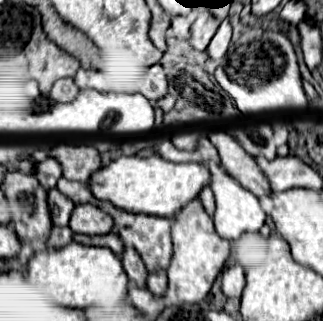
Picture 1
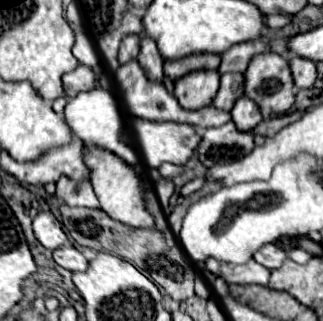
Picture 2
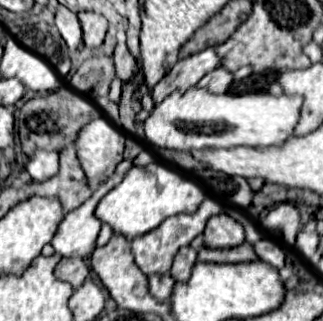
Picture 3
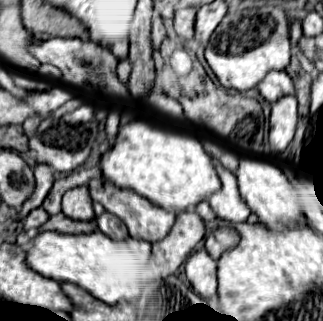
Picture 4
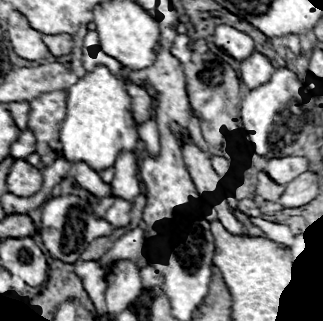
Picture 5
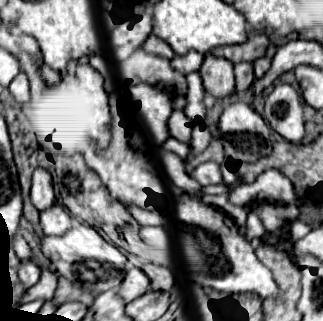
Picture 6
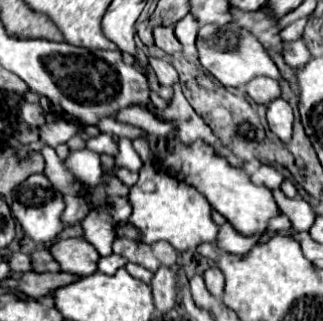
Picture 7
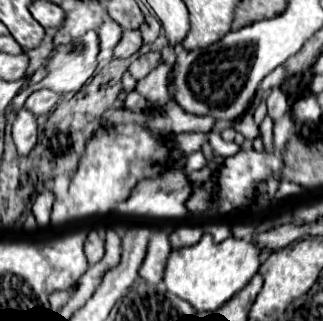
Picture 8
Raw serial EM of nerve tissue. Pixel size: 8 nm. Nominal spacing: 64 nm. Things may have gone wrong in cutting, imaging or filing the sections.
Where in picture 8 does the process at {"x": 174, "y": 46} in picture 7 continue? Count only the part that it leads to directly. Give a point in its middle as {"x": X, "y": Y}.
{"x": 132, "y": 41}

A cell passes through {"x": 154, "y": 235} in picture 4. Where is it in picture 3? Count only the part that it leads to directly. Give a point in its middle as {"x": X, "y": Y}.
{"x": 157, "y": 251}

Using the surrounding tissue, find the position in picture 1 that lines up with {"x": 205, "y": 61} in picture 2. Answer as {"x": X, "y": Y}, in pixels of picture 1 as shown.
{"x": 79, "y": 242}

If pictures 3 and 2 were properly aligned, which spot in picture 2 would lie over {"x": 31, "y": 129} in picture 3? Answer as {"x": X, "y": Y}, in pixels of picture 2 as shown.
{"x": 75, "y": 223}

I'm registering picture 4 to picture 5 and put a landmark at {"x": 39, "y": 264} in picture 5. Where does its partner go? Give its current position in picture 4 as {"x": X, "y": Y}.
{"x": 12, "y": 162}

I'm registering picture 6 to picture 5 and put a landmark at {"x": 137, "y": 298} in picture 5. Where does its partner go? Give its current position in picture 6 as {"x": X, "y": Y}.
{"x": 271, "y": 235}

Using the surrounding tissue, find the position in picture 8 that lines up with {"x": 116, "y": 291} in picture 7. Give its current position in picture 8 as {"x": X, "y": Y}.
{"x": 211, "y": 260}

